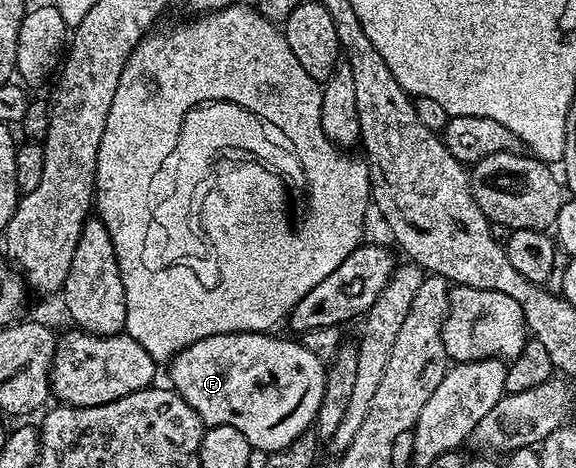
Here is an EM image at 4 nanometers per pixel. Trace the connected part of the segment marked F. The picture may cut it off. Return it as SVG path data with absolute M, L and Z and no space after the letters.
M240 332L217 334L196 340L181 350L168 363L169 385L194 409L196 416L207 426L240 428L248 436L255 451L277 452L283 450L296 436L307 433L314 425L326 383L326 366L301 341L289 342L286 338L273 338L270 332Z

